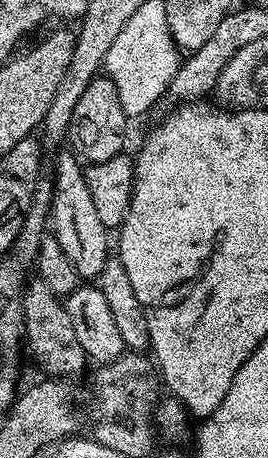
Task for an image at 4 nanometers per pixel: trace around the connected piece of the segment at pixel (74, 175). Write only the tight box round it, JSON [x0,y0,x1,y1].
[49,153,112,280]

